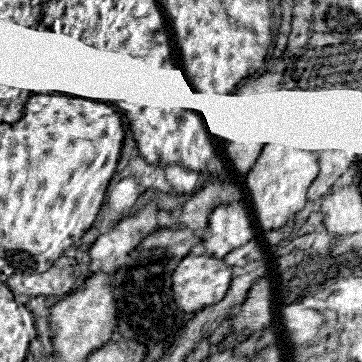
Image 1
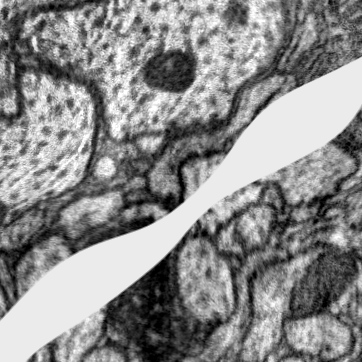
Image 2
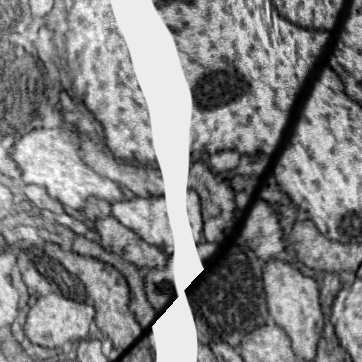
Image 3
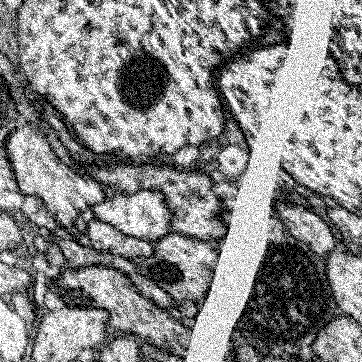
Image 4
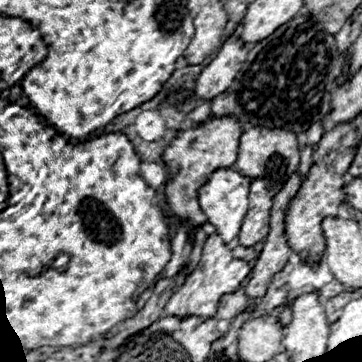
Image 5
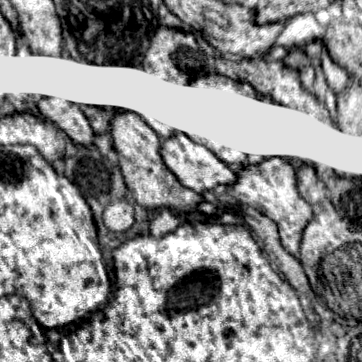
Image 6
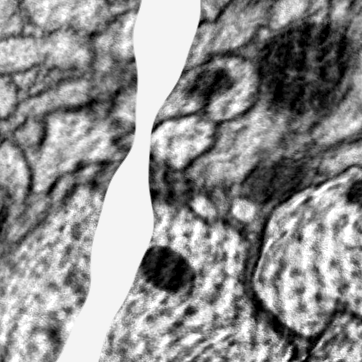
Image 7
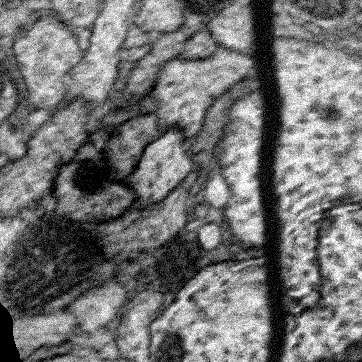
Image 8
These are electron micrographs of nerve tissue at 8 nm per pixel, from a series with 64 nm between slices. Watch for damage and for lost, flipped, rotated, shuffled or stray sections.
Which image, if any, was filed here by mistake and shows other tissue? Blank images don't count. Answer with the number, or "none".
none

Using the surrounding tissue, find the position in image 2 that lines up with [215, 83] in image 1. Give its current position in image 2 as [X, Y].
[227, 79]

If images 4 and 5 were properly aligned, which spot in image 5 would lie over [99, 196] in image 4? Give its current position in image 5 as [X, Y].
[213, 244]

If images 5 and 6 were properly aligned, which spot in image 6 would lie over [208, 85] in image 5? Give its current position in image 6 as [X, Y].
[87, 142]

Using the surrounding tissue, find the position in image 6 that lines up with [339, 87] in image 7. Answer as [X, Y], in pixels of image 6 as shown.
[70, 34]

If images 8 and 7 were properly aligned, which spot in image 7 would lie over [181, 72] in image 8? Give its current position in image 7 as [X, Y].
[60, 129]

